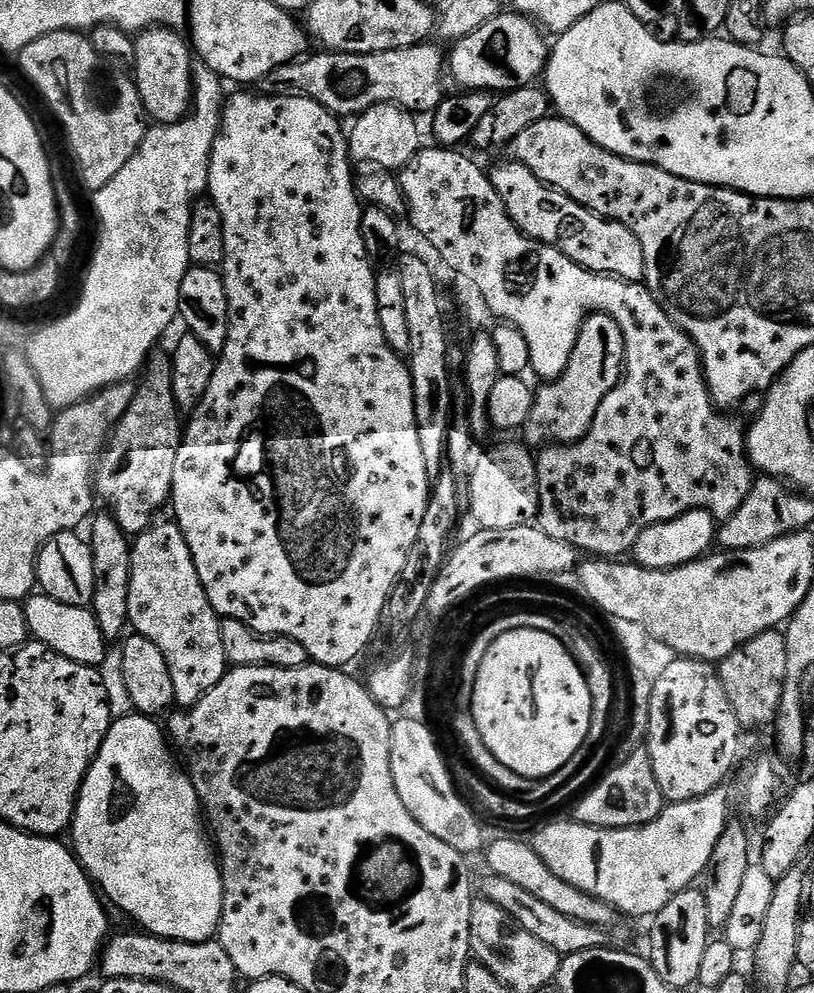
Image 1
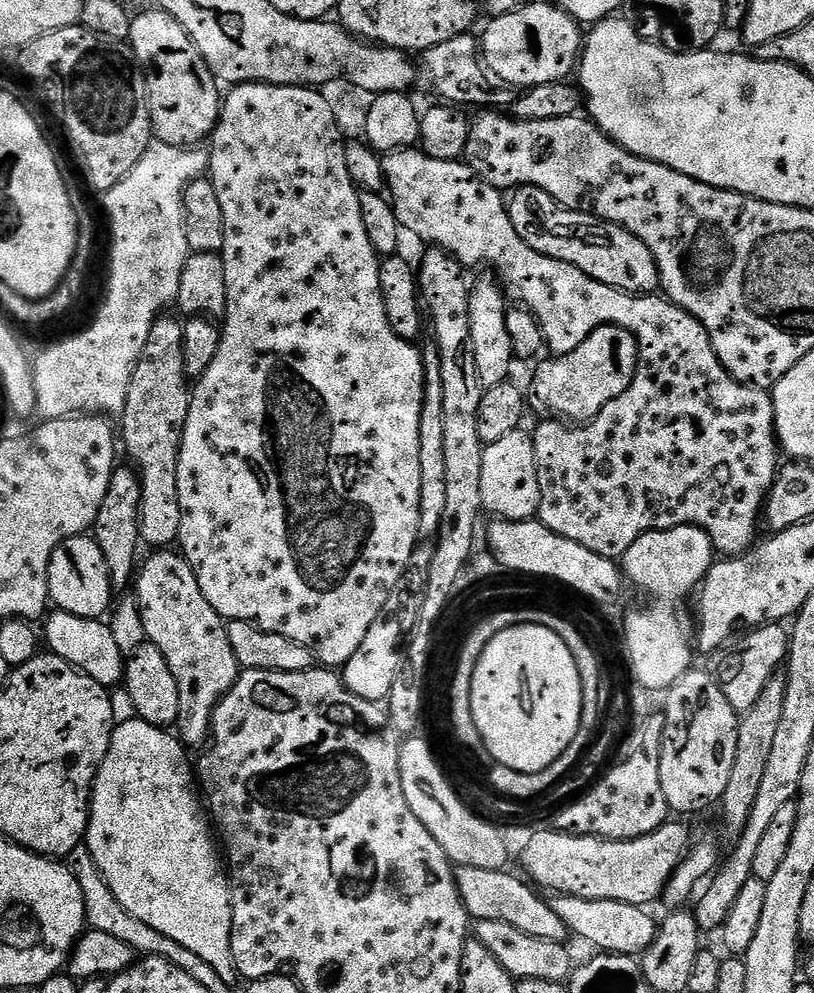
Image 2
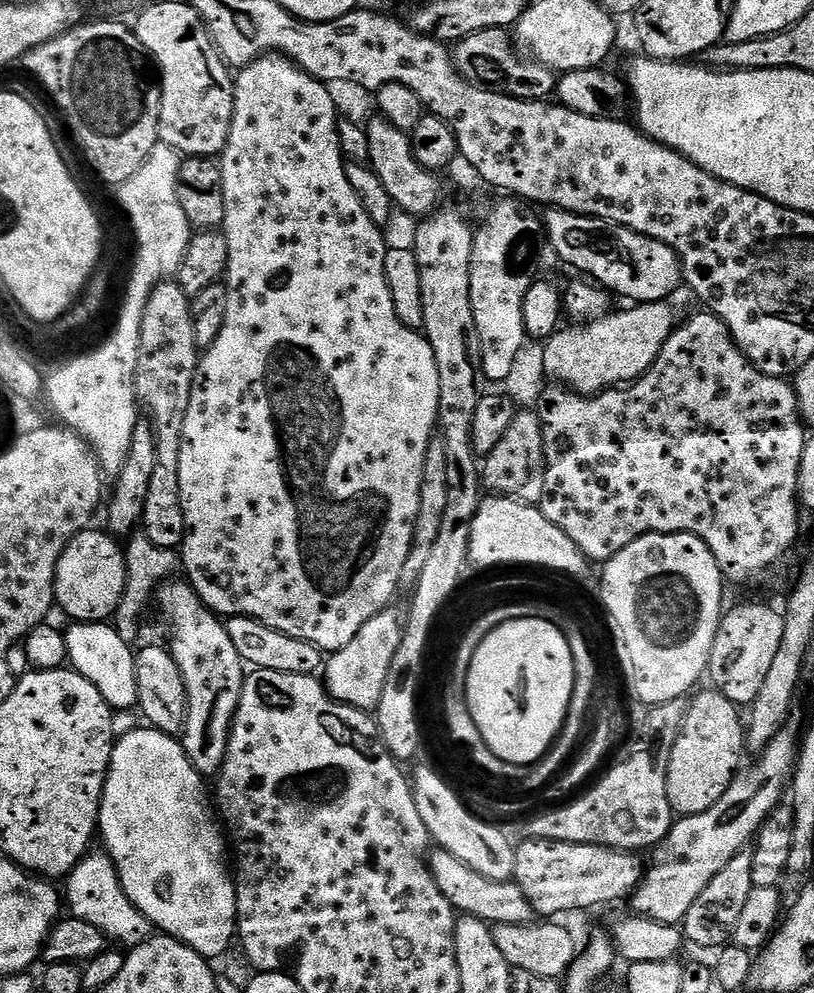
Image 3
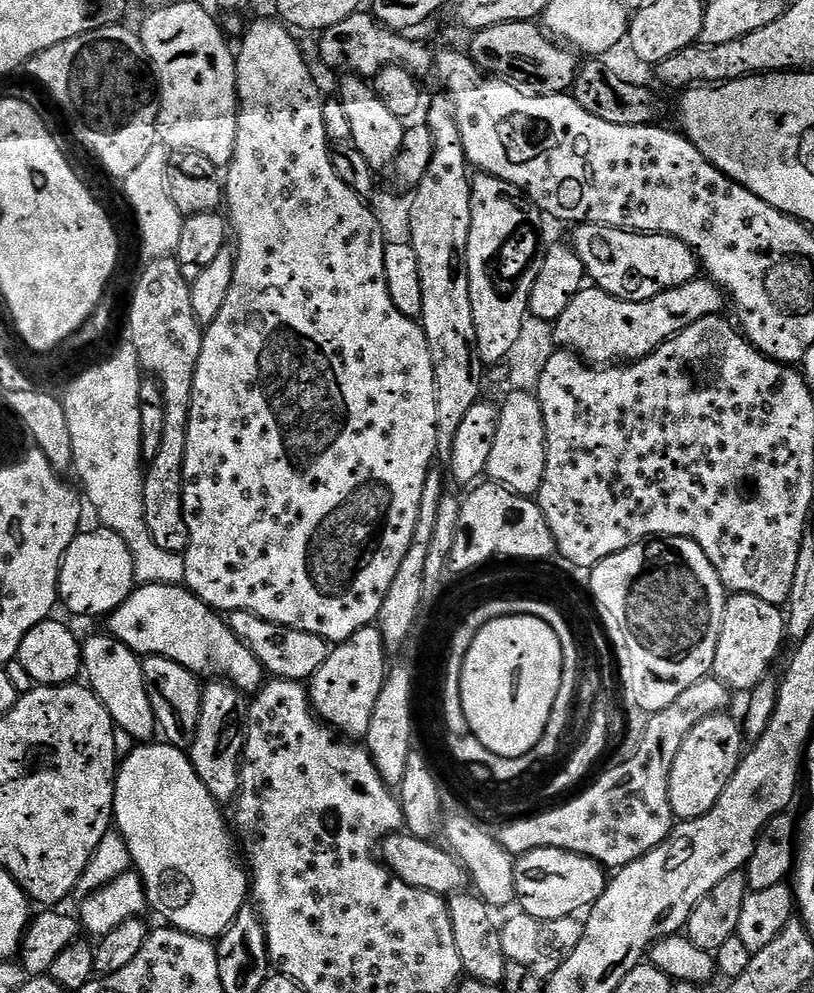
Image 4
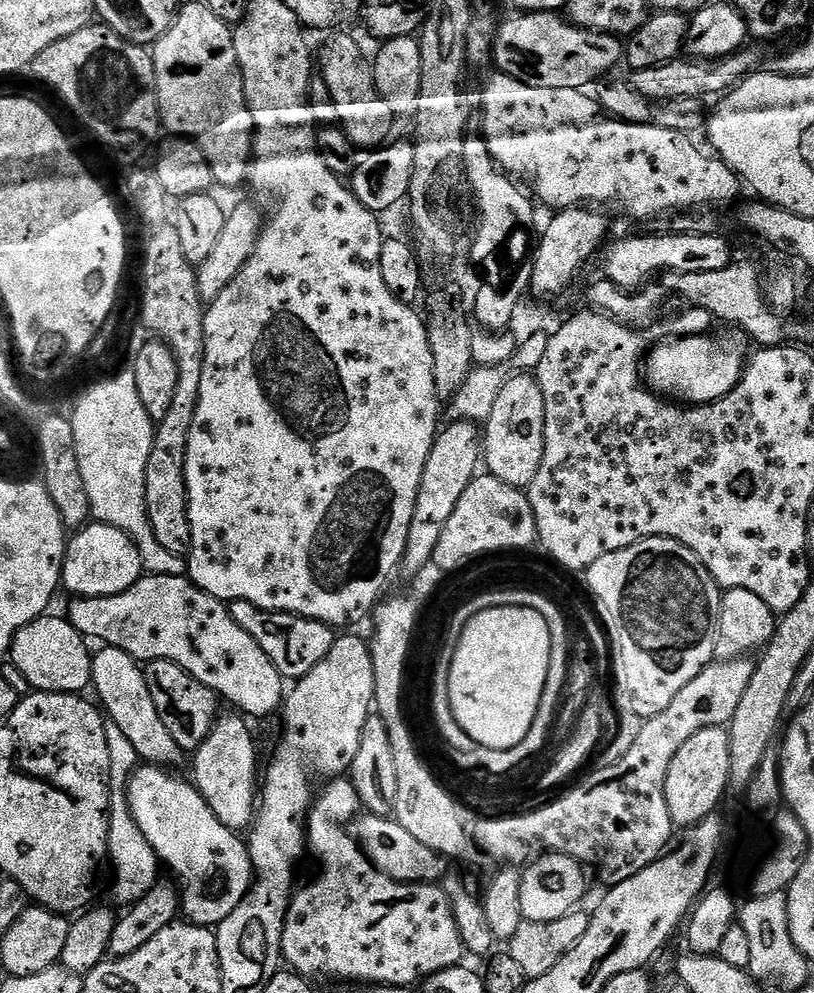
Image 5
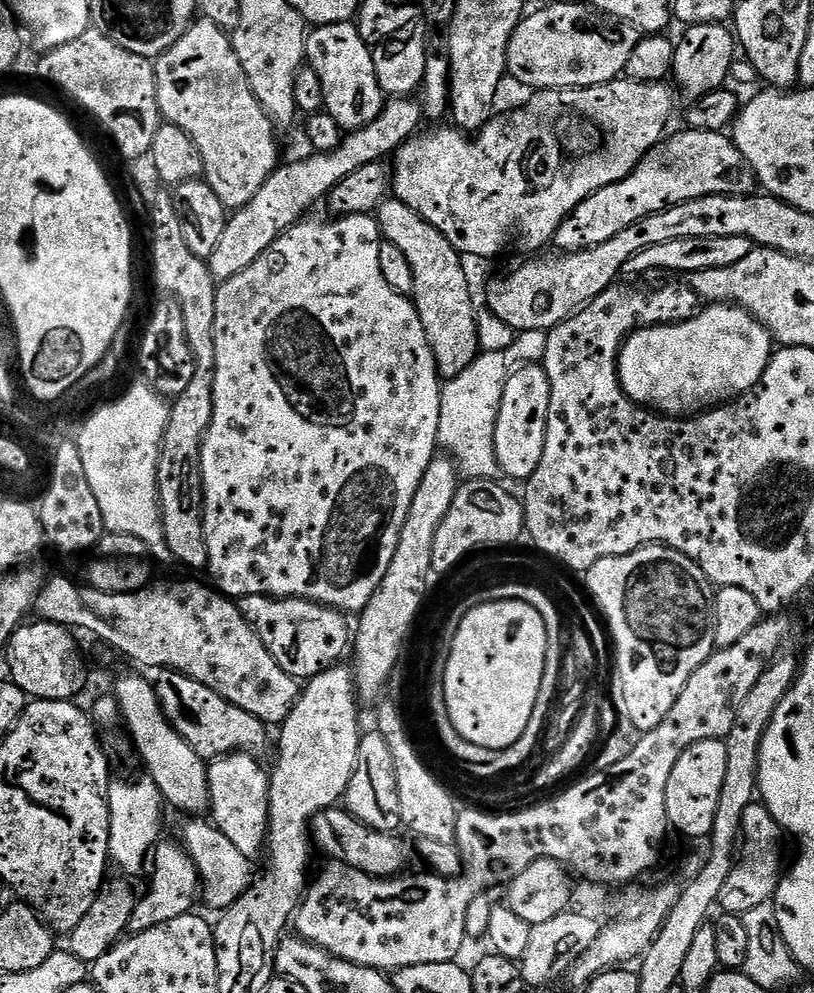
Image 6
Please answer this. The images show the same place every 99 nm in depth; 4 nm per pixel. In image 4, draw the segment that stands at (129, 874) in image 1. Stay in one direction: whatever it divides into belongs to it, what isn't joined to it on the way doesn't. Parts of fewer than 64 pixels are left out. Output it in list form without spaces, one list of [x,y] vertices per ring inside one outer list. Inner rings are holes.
[[[144,742],[136,746],[128,756],[123,757],[122,763],[119,765],[116,774],[116,793],[114,794],[114,817],[115,831],[119,832],[124,840],[126,847],[129,848],[129,854],[132,856],[132,863],[135,871],[139,873],[141,879],[144,880],[144,889],[147,892],[147,903],[154,906],[160,900],[160,876],[168,879],[168,888],[172,891],[172,900],[176,904],[180,904],[180,912],[172,912],[168,916],[167,923],[171,927],[177,928],[179,932],[185,932],[191,936],[201,936],[204,940],[215,941],[224,935],[225,930],[235,922],[238,914],[245,911],[246,905],[250,900],[250,876],[246,871],[245,865],[242,863],[241,857],[238,855],[238,844],[234,839],[233,833],[230,831],[230,824],[224,821],[224,816],[220,813],[221,805],[210,794],[210,790],[206,790],[206,786],[202,782],[202,778],[198,778],[198,774],[194,770],[189,753],[183,748],[176,748],[173,744],[167,742]]]

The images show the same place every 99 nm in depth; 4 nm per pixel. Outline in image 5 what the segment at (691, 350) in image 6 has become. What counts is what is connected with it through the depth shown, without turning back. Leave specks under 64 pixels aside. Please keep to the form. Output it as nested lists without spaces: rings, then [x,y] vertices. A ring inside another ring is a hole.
[[[739,330],[724,331],[728,332],[721,336],[685,336],[657,343],[649,351],[642,368],[651,391],[680,406],[703,406],[726,398],[744,376],[744,366],[750,359],[750,340]]]

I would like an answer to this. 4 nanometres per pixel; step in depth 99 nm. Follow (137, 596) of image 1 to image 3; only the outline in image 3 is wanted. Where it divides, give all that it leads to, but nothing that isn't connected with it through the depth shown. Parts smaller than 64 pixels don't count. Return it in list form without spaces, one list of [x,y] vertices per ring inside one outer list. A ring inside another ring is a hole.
[[[173,578],[164,581],[154,593],[154,604],[160,607],[160,612],[168,623],[166,647],[172,653],[174,662],[178,662],[178,670],[182,670],[182,682],[186,682],[186,722],[182,733],[184,749],[201,776],[215,777],[226,758],[232,720],[236,716],[238,702],[242,698],[242,686],[246,675],[245,662],[234,647],[234,642],[230,642],[227,623],[205,606],[187,579]]]

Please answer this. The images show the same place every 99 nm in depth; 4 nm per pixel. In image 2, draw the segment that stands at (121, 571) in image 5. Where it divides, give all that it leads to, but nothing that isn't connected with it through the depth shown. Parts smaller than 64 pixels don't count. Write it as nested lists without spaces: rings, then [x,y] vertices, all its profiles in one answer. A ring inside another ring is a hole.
[[[91,535],[69,536],[54,550],[48,571],[48,599],[61,612],[98,620],[109,615],[114,589],[106,558]]]

